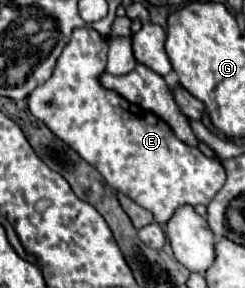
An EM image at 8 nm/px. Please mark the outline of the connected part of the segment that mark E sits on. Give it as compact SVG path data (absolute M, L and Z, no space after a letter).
M76 28L56 62L52 78L40 84L28 96L28 110L38 120L46 122L52 134L62 142L66 142L74 152L78 152L82 160L90 162L104 176L110 188L126 194L136 204L150 210L154 222L166 226L166 222L174 216L174 210L178 206L184 204L206 206L224 186L226 172L218 160L206 158L198 148L190 148L182 140L178 140L170 130L170 126L156 114L150 114L148 110L144 114L140 106L126 102L126 98L114 94L114 90L106 90L100 84L100 76L106 70L106 54L108 54L108 38L102 38L102 34L98 34L94 28Z

